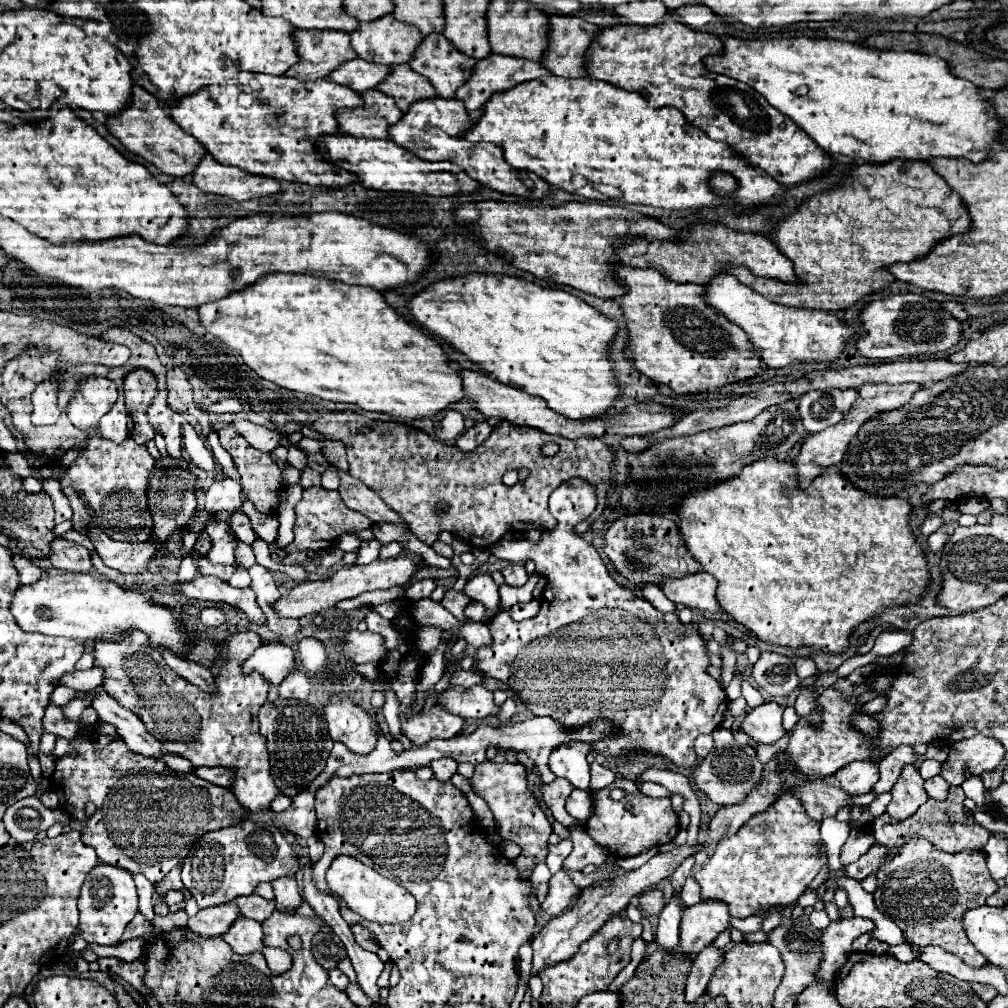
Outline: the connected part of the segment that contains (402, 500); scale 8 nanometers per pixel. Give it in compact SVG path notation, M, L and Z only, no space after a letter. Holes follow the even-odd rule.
M326 411L322 419L310 423L310 427L328 439L344 441L350 463L348 473L372 487L406 523L410 523L412 533L426 545L432 545L442 531L450 531L468 545L472 543L472 547L484 549L496 545L506 533L524 535L530 527L550 531L556 527L556 519L548 511L548 497L560 483L572 477L588 479L598 489L598 509L590 517L592 525L604 509L610 471L616 459L616 451L600 437L570 441L534 427L518 427L510 421L500 421L484 441L484 449L470 453L464 453L454 445L442 445L442 441L404 423L368 421L362 413L354 411ZM546 441L558 441L558 455L542 455L542 445ZM396 461L404 461L402 471L392 471ZM520 467L528 467L532 477L514 487L506 487L502 475L508 469ZM438 503L446 503L446 511L438 511Z

